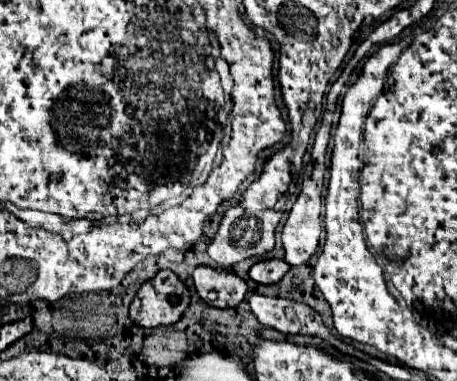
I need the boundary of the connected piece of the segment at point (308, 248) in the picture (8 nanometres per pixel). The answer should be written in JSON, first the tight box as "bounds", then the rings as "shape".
{"bounds":[281,111,331,265],"shape":[[[327,111],[323,115],[323,121],[321,121],[321,127],[315,135],[314,145],[311,151],[311,163],[305,167],[305,175],[303,175],[303,189],[287,217],[287,223],[283,227],[283,233],[281,233],[281,241],[283,241],[283,247],[285,247],[285,261],[289,265],[303,265],[309,261],[309,257],[317,251],[319,247],[319,237],[321,237],[321,231],[323,231],[323,217],[321,213],[323,210],[323,183],[327,171],[326,151],[327,143],[329,143],[329,129],[331,129],[331,111]]]}

